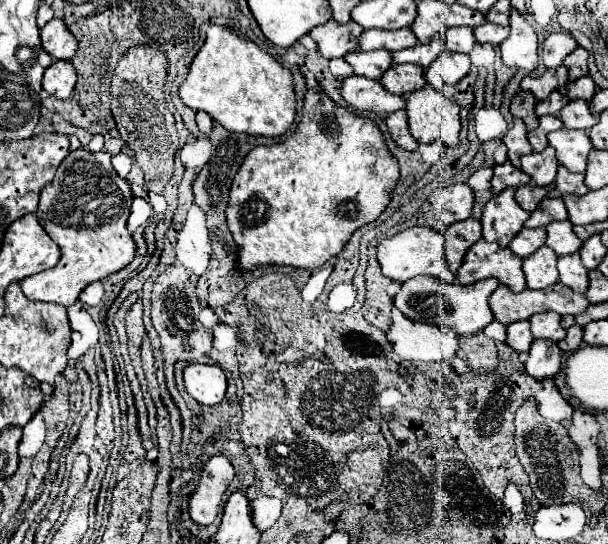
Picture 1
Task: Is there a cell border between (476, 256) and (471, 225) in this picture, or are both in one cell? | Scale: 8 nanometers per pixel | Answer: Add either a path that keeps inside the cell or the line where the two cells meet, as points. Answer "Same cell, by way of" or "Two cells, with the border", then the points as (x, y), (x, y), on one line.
Two cells, with the border (455, 273), (458, 271), (458, 268), (462, 265), (466, 252), (468, 252), (468, 250), (478, 240), (480, 240), (480, 238), (483, 237)

